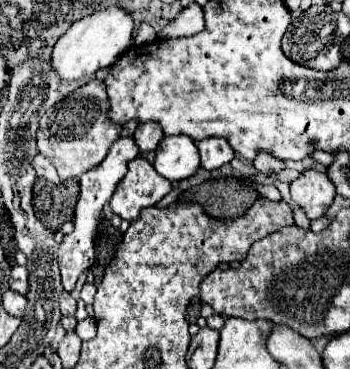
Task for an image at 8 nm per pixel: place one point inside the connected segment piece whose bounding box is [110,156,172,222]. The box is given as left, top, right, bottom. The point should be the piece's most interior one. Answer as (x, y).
(142, 187)

